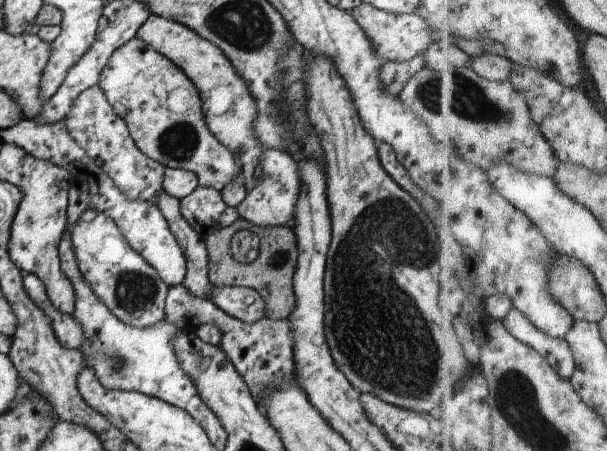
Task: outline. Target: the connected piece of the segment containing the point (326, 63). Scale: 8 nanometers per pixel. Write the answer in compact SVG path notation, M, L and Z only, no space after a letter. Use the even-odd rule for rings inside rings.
M303 50L303 53L304 61L306 62L306 72L304 73L306 121L312 126L316 136L319 138L319 145L322 149L323 173L326 175L326 200L328 201L332 223L332 240L328 249L324 273L325 335L331 355L337 369L345 374L351 385L358 389L360 393L369 393L382 399L385 403L395 405L395 407L412 409L417 411L417 413L435 414L440 404L439 399L442 402L445 397L450 397L451 401L453 401L455 392L458 387L461 387L462 381L465 381L467 377L471 377L475 373L473 361L467 357L465 345L463 345L462 338L459 337L459 332L456 329L456 313L454 309L451 308L450 312L445 312L443 308L439 307L440 279L444 278L448 271L446 258L451 251L427 210L411 194L407 193L400 185L397 185L383 169L378 158L378 143L375 142L374 137L362 124L350 89L336 70L333 60L325 54L315 55L309 50ZM389 371L391 371L391 375L395 373L393 381L389 379ZM437 381L445 381L447 389L445 387L437 387Z

